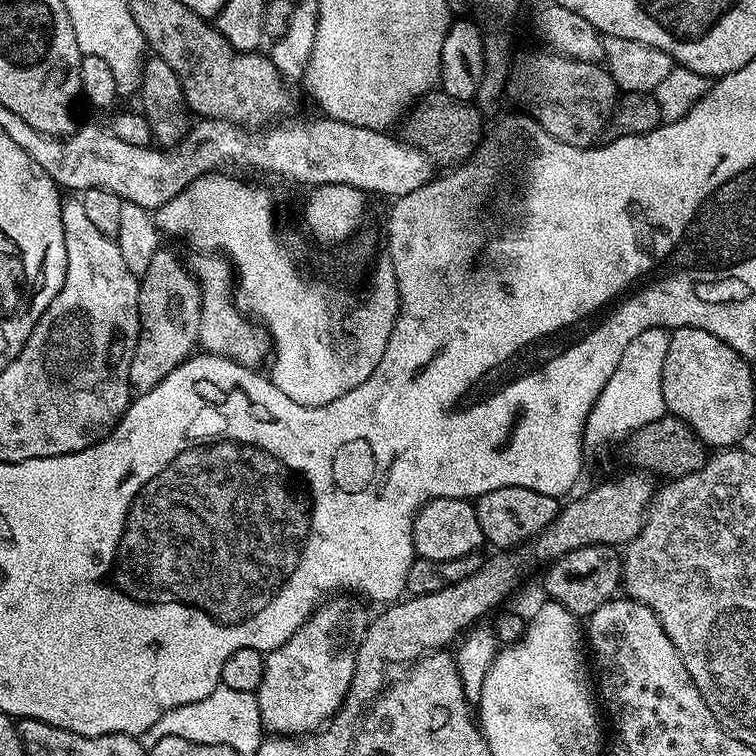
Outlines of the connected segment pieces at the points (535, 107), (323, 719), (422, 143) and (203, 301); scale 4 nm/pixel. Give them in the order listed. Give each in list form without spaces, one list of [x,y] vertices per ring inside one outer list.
[[[551,50],[528,52],[512,65],[506,89],[510,100],[550,138],[579,148],[593,147],[605,135],[612,115],[616,113],[618,89],[607,67],[590,62],[578,62]]]
[[[352,594],[325,599],[286,643],[265,655],[262,682],[255,693],[260,721],[269,733],[311,734],[323,728],[344,705],[360,643],[370,623],[370,612],[363,603],[363,599]]]
[[[433,90],[425,92],[412,105],[402,124],[402,136],[407,143],[425,152],[437,165],[459,166],[474,155],[485,139],[484,123],[485,117],[475,103],[455,100],[442,90]]]
[[[196,254],[190,260],[192,275],[200,283],[200,321],[198,322],[198,344],[205,353],[214,356],[225,356],[247,368],[259,369],[260,363],[270,356],[270,341],[268,332],[255,319],[249,318],[236,307],[234,295],[234,269],[227,259],[220,254]]]

